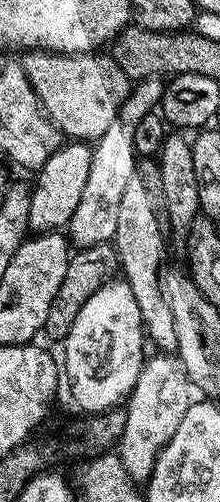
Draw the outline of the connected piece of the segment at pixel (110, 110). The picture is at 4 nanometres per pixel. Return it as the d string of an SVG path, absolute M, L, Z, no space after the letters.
M31 50L21 63L35 98L47 114L48 120L75 142L94 142L109 130L117 110L125 102L133 87L131 81L107 54L68 54Z

